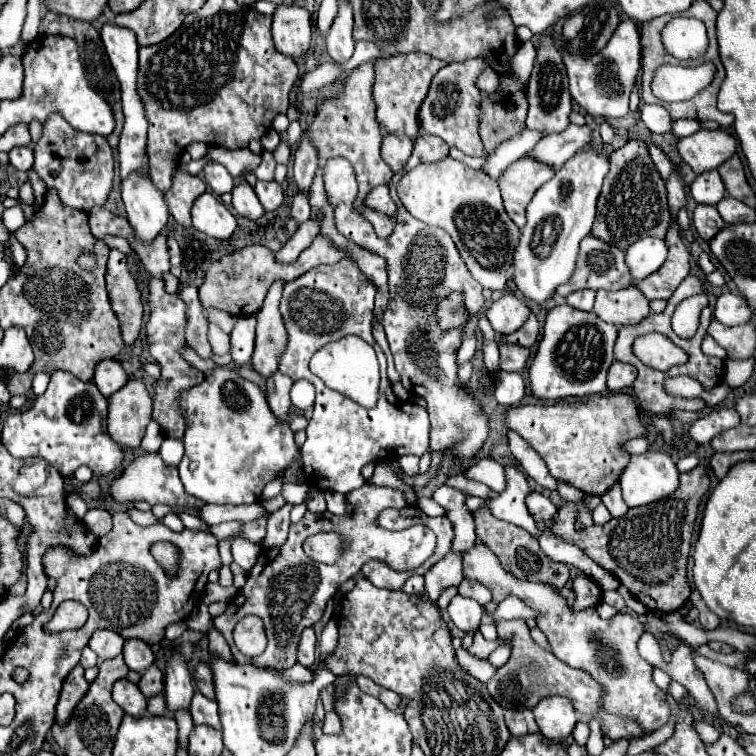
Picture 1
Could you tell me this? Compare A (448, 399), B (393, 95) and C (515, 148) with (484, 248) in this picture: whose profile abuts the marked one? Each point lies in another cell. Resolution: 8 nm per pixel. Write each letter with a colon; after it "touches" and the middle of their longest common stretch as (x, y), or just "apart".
A: touches (435, 225)
B: apart
C: touches (489, 175)

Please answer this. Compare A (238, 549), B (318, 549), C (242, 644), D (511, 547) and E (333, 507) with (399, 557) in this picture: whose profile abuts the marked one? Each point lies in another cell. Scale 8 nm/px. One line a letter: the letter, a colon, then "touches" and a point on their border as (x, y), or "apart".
A: touches (255, 562)
B: touches (315, 560)
C: touches (264, 628)
D: apart
E: touches (346, 506)

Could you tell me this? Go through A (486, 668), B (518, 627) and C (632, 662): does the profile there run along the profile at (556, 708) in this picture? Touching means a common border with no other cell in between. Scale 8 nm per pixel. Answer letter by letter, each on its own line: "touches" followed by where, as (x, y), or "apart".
A: apart
B: touches (562, 696)
C: apart

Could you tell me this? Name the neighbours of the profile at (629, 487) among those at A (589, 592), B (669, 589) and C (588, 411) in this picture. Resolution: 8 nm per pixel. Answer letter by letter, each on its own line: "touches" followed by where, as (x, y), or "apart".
A: apart
B: touches (661, 498)
C: touches (624, 469)

